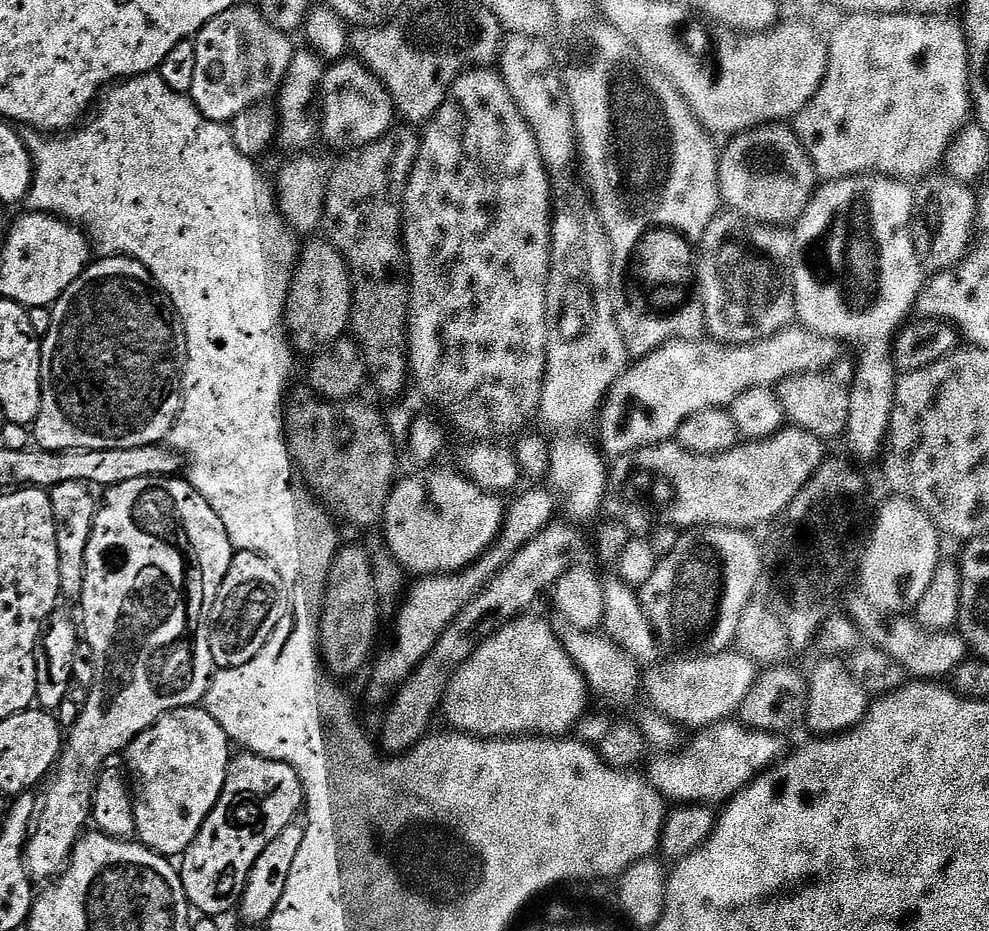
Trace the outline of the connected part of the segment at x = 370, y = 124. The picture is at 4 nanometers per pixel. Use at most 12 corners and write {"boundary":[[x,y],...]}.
{"boundary":[[359,59],[325,71],[322,140],[361,148],[388,133],[387,88]]}

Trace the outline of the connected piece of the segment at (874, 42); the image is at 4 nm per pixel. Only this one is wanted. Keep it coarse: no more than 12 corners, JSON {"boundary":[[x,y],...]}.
{"boundary":[[843,17],[794,118],[821,181],[919,182],[969,123],[964,30]]}

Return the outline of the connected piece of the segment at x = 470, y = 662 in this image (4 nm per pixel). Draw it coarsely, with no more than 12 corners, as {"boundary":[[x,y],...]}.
{"boundary":[[525,614],[470,654],[442,716],[466,736],[564,738],[590,689]]}

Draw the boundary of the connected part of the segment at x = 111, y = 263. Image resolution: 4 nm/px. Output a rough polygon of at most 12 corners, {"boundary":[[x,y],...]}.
{"boundary":[[137,260],[89,263],[42,337],[46,452],[159,444],[185,330]]}

